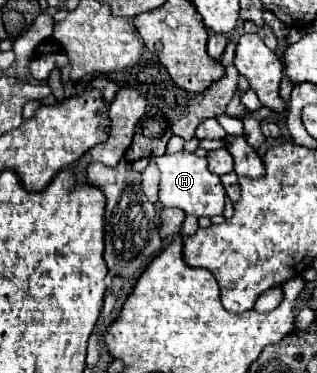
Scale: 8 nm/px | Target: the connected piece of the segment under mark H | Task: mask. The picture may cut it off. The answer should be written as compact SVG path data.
M177 152L177 154L163 154L153 158L159 172L161 172L161 182L159 182L159 202L165 208L181 208L185 214L191 216L215 216L223 212L223 202L225 202L225 188L219 180L217 174L207 170L207 160L199 158L197 154L189 152Z

